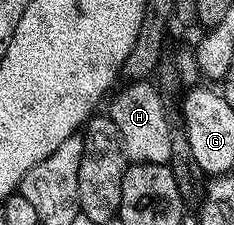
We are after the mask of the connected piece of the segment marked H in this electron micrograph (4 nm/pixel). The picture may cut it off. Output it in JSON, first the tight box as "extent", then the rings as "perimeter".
{"extent":[109,81,173,164],"perimeter":[[[131,81],[126,85],[128,87],[120,86],[110,96],[112,99],[109,108],[113,125],[117,125],[124,160],[131,163],[170,164],[173,159],[173,134],[171,135],[171,123],[167,120],[167,107],[163,104],[158,89],[151,81]]]}

